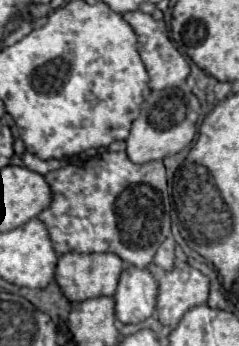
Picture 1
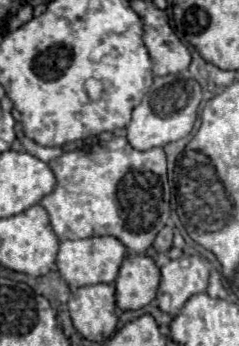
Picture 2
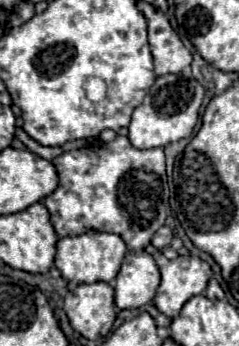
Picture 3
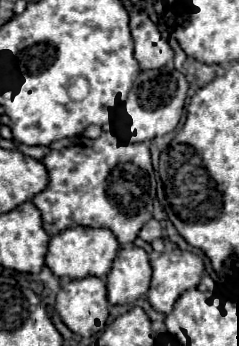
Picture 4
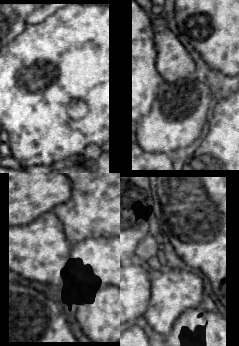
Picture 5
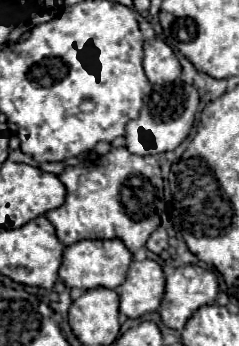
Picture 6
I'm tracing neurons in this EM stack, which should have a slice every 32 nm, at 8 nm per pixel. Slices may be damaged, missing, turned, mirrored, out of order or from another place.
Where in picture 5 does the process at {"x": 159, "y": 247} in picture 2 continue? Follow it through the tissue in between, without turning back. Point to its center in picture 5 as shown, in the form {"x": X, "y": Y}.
{"x": 146, "y": 249}

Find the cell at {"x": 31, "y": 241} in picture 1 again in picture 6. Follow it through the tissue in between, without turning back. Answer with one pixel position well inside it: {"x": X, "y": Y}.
{"x": 31, "y": 255}

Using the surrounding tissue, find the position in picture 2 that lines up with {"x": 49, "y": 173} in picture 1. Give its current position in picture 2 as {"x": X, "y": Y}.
{"x": 50, "y": 160}

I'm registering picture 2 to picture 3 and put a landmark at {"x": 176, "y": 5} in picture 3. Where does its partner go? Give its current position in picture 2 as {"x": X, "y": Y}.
{"x": 173, "y": 4}

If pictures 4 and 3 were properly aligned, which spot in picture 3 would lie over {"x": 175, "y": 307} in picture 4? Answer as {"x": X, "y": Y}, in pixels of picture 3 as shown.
{"x": 183, "y": 313}

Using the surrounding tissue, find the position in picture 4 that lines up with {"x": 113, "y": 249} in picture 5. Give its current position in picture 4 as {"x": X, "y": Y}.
{"x": 93, "y": 237}

